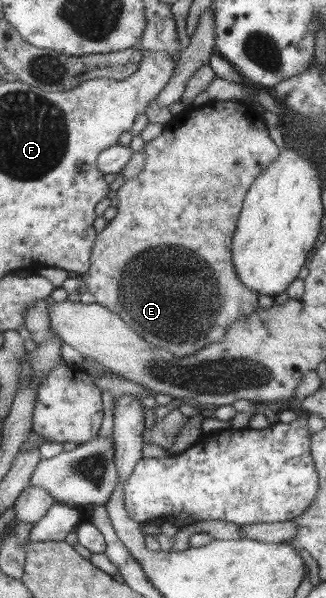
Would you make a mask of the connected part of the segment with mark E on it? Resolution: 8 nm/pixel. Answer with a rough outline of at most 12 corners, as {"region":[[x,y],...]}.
{"region":[[263,115],[169,116],[80,275],[178,358],[258,308],[230,245]]}

